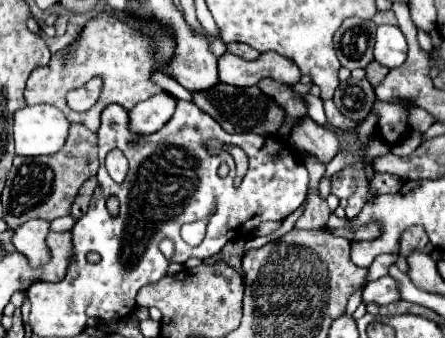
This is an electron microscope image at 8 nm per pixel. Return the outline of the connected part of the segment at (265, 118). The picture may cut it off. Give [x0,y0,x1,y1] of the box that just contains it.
[193,83,285,135]

